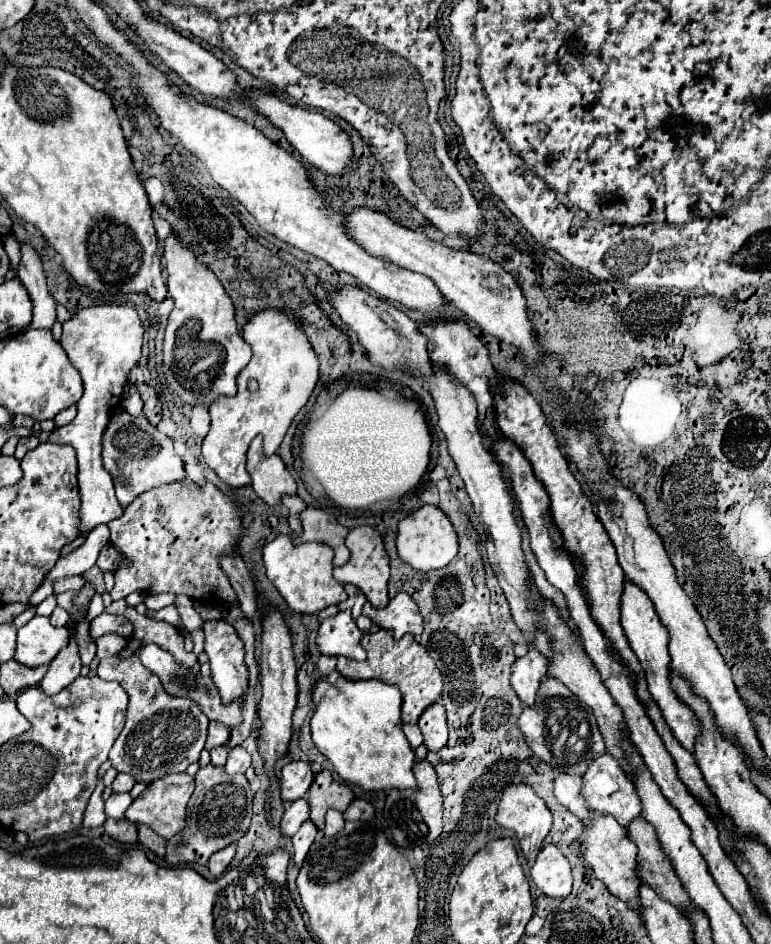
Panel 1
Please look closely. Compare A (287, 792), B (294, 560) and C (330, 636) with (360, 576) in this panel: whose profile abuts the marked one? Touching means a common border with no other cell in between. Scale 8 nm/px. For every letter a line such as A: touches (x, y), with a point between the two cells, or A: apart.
A: apart
B: touches (335, 578)
C: apart

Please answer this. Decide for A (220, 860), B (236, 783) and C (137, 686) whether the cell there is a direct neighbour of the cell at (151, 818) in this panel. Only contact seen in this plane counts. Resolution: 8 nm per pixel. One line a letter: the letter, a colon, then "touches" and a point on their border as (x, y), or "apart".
A: apart
B: touches (186, 811)
C: touches (166, 775)

